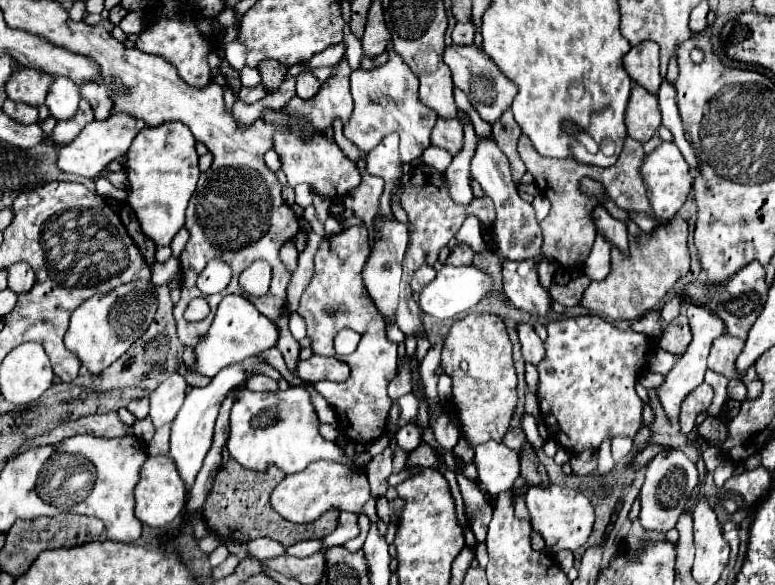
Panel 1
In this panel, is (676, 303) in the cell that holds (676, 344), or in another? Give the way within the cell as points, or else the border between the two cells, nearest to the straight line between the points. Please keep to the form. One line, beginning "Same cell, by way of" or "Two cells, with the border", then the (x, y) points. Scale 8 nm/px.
Two cells, with the border (661, 335), (663, 334), (664, 328), (668, 326), (670, 322), (673, 322), (681, 313)

